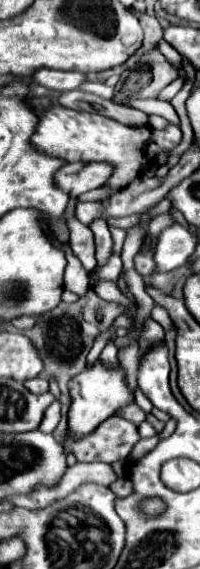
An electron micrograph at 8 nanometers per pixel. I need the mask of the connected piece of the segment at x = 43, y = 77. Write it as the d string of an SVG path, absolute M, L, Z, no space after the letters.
M38 69L34 75L32 75L32 81L38 83L38 85L44 85L48 89L54 89L54 91L70 91L70 89L76 89L82 81L86 79L84 73L76 73L76 71L56 71L56 69Z

